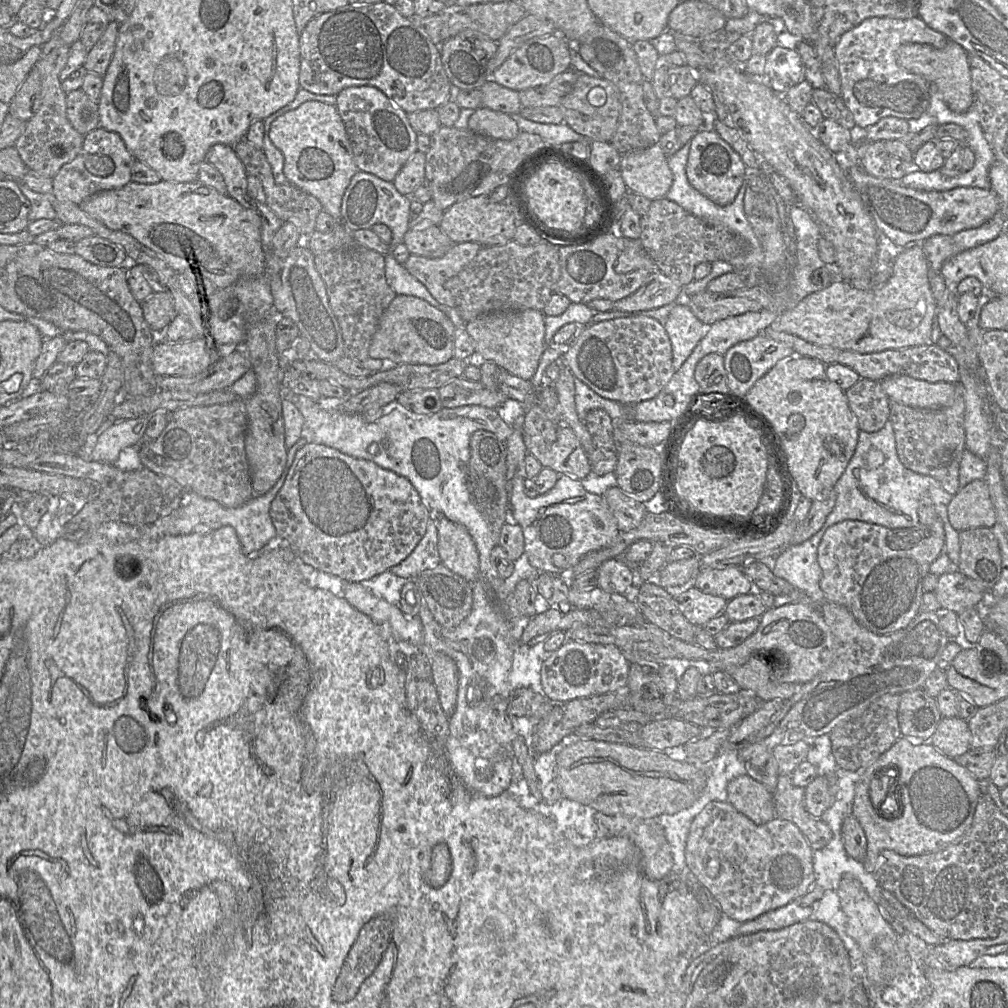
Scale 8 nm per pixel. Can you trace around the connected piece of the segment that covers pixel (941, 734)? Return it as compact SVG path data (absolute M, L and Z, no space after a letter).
M942 717L929 742L943 755L956 758L970 748L971 733L967 720Z

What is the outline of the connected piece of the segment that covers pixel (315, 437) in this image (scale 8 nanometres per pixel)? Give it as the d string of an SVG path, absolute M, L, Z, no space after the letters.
M287 392L284 400L293 403L302 414L304 418L302 438L305 438L307 443L322 444L349 456L372 461L405 477L434 514L427 523L424 536L411 554L390 569L393 574L405 579L414 579L423 571L433 569L441 563L435 515L442 515L464 525L479 552L479 577L472 582L476 617L485 614L486 627L497 633L503 632L502 623L508 620L508 611L513 618L523 616L517 608L513 593L505 587L505 579L499 576L491 563L491 552L498 545L501 529L493 529L472 502L466 485L466 475L471 456L471 435L478 429L494 434L504 432L507 436L506 463L509 482L516 474L524 473L524 460L528 453L522 432L524 417L516 421L516 426L510 426L501 418L496 408L465 405L455 408L443 407L431 415L415 415L405 409L394 408L377 421L367 423L363 420L362 414L340 411L338 405L343 401L340 399L322 398L320 401L315 401L303 395Z

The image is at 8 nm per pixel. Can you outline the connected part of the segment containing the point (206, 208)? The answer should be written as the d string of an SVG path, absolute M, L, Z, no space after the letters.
M161 180L155 184L140 184L135 182L129 182L125 186L106 190L96 193L95 195L89 197L83 201L79 207L91 218L99 221L107 228L111 230L118 230L129 234L139 243L154 251L160 258L162 258L167 265L173 269L175 273L183 273L186 270L197 271L204 277L208 278L218 289L225 289L233 285L234 283L250 278L256 278L264 275L266 268L265 253L262 248L261 240L261 227L262 221L260 216L253 211L240 205L236 200L227 194L219 193L215 188L205 185L200 181L195 182L171 182Z

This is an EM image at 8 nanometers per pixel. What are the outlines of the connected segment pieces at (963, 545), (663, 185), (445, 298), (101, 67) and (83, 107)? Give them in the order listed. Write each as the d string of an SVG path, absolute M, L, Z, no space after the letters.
M979 527L959 531L959 541L960 556L956 569L967 577L977 581L987 591L990 591L998 582L1002 569L999 543L992 529Z
M657 143L644 150L622 154L619 170L629 192L643 195L651 201L664 198L673 182L668 157Z
M463 242L454 244L441 258L427 258L410 254L404 267L425 285L429 293L440 304L455 308L455 298L445 288L445 283L462 271L481 248L482 246L476 242Z
M110 21L102 36L96 44L89 49L83 64L88 72L97 73L102 76L102 78L106 74L115 51L119 26L119 23Z
M81 88L67 93L66 114L74 129L82 135L87 135L99 127L98 104Z

